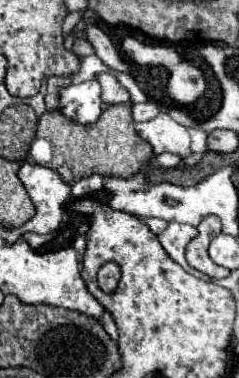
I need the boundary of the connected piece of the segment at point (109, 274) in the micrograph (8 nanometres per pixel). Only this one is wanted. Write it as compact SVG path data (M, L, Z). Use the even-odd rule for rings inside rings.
M105 264L99 270L99 284L115 284L119 280L119 266L117 264Z

